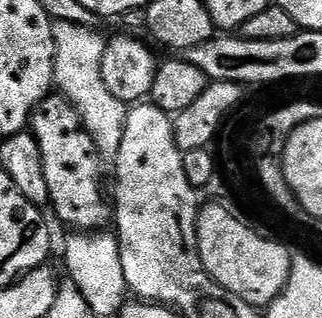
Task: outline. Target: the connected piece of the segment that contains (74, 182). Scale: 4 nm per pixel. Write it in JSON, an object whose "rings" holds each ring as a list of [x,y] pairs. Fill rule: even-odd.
{"rings":[[[51,94],[46,101],[35,110],[32,121],[32,131],[40,146],[40,154],[44,158],[44,178],[48,181],[49,207],[70,227],[70,230],[96,232],[105,229],[112,220],[112,208],[102,197],[102,163],[104,157],[99,152],[92,134],[86,129],[86,124],[78,113],[74,103],[62,94]]]}

